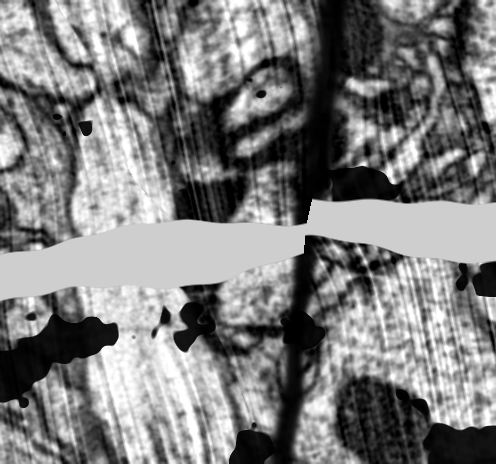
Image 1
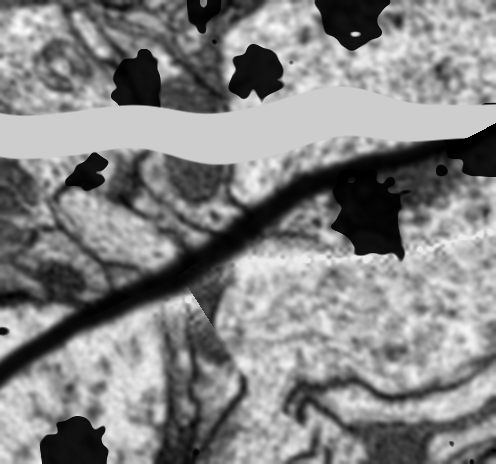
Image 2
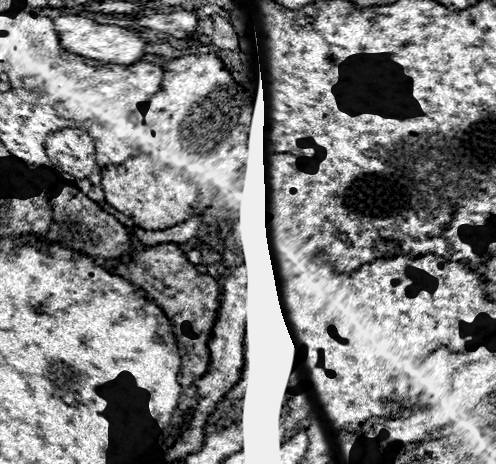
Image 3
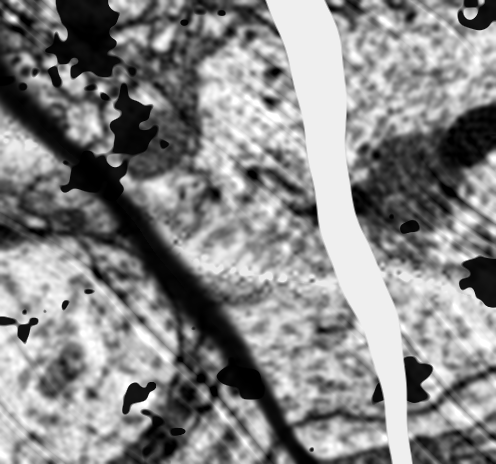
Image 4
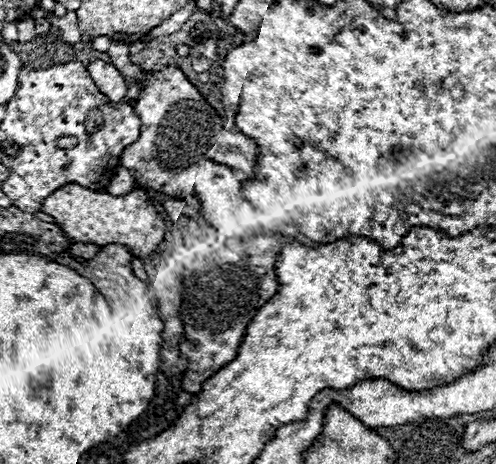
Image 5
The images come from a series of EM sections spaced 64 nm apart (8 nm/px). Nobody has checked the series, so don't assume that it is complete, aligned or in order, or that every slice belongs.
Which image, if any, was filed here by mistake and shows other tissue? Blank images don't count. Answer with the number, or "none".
1

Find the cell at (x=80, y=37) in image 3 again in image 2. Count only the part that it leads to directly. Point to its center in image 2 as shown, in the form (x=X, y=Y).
(x=89, y=31)

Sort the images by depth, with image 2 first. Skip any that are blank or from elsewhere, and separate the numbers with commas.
2, 5, 4, 3

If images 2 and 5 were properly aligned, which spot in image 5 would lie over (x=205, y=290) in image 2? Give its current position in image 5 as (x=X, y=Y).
(x=240, y=308)

